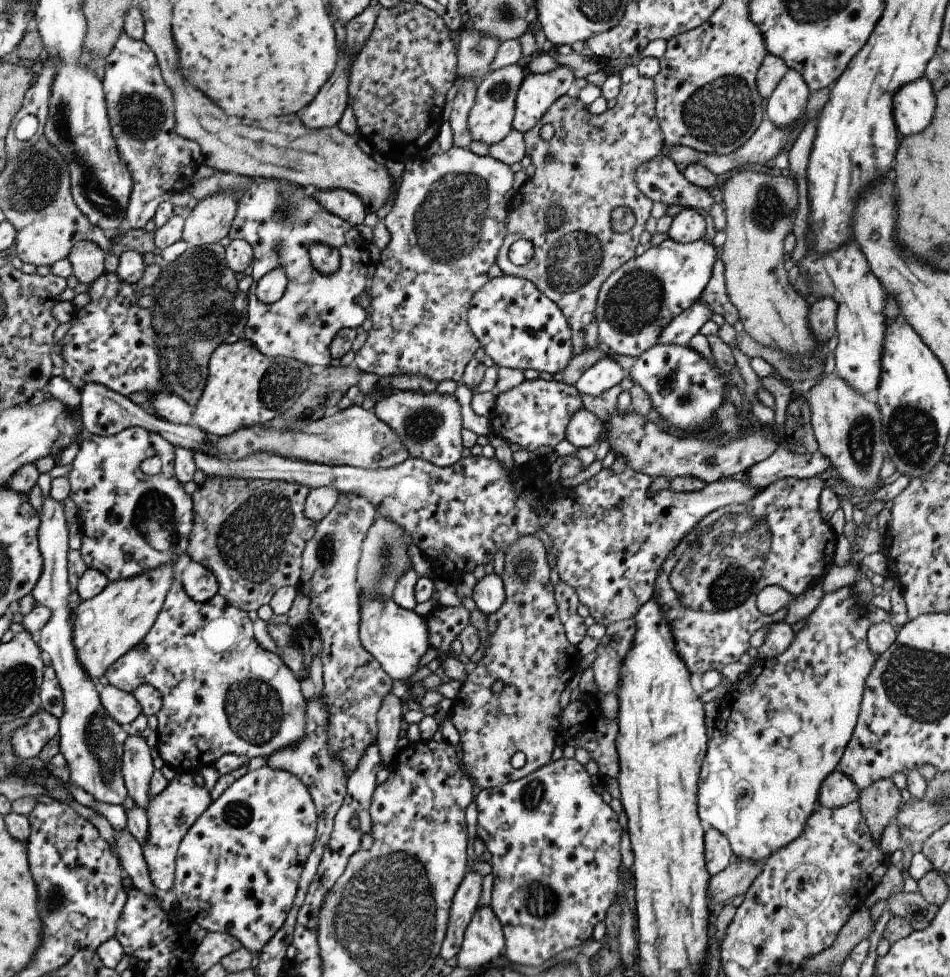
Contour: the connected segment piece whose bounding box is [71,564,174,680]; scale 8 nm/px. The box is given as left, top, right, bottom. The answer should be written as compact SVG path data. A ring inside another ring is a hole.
M161 564L133 578L108 582L97 596L82 601L73 610L72 645L75 648L77 664L81 664L87 678L99 680L115 660L141 642L155 622L173 580L173 565Z

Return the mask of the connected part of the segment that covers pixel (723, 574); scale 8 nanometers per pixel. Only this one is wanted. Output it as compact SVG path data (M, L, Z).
M819 476L808 479L780 478L761 489L759 494L757 494L755 498L751 498L745 505L743 503L731 503L709 512L707 516L703 516L693 527L693 530L683 537L681 542L667 554L663 564L661 564L661 568L659 568L657 578L655 578L653 598L655 598L655 602L659 604L659 608L662 608L661 614L663 614L663 618L667 620L667 624L670 625L671 636L674 636L673 640L675 640L675 652L677 652L677 656L683 660L683 664L687 666L687 670L689 670L690 673L703 674L703 672L707 670L717 670L717 672L719 672L723 666L737 662L739 656L741 656L743 652L747 652L747 648L749 648L749 636L751 636L755 630L767 624L770 625L771 623L784 620L785 614L787 614L785 607L776 610L770 615L761 614L761 612L757 610L756 594L759 590L765 588L767 585L777 585L784 588L792 597L795 596L795 598L797 598L797 596L801 596L809 586L815 586L817 580L822 580L827 570L834 564L833 551L835 550L835 539L837 535L831 530L829 523L823 520L821 514L819 514L819 497L822 489L823 480L821 480Z

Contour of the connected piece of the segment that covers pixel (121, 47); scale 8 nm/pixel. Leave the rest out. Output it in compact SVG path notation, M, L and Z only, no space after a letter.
M125 31L121 32L117 36L111 52L107 54L102 67L101 86L103 87L103 98L105 98L105 110L107 110L107 118L109 118L109 126L111 126L111 136L115 142L117 156L125 164L132 182L122 227L124 229L141 229L153 218L161 202L171 200L173 194L186 190L192 183L195 170L205 164L204 154L196 142L175 134L171 88L167 88L167 84L163 82L156 58L145 42L133 40L125 34Z

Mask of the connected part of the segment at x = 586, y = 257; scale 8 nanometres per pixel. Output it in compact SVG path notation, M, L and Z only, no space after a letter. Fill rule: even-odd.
M623 61L608 62L608 65L611 66L611 72L620 78L620 89L613 108L605 109L598 115L591 114L585 104L565 94L559 96L547 108L531 130L522 133L524 154L529 156L530 163L534 166L534 174L526 178L507 202L504 223L506 233L494 262L503 275L523 278L534 284L543 296L549 298L561 310L571 331L571 358L579 356L583 350L597 348L595 305L600 286L606 276L635 256L639 234L643 232L645 220L650 216L652 202L637 190L633 182L633 172L639 164L643 164L643 160L655 158L664 147L663 135L655 116L655 91L652 79L641 76L636 66L623 64ZM543 124L551 124L554 127L553 136L547 141L539 136ZM557 204L562 206L561 222L557 228L545 230L545 216ZM619 206L629 208L635 218L633 226L622 234L613 232L609 223L611 210ZM517 240L529 240L533 245L533 256L523 266L509 262L509 246Z

